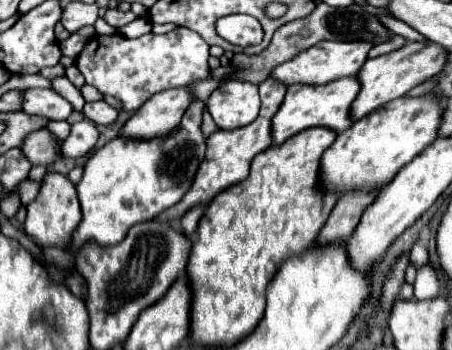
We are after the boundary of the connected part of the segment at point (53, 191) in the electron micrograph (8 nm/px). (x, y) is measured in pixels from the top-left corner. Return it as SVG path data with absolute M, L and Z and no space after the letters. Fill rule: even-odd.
M48 172L40 184L40 192L36 200L32 200L28 206L28 216L24 224L24 232L28 236L34 236L34 240L40 246L58 246L66 248L74 228L80 224L80 202L76 194L76 186L68 180L68 176L58 172Z

